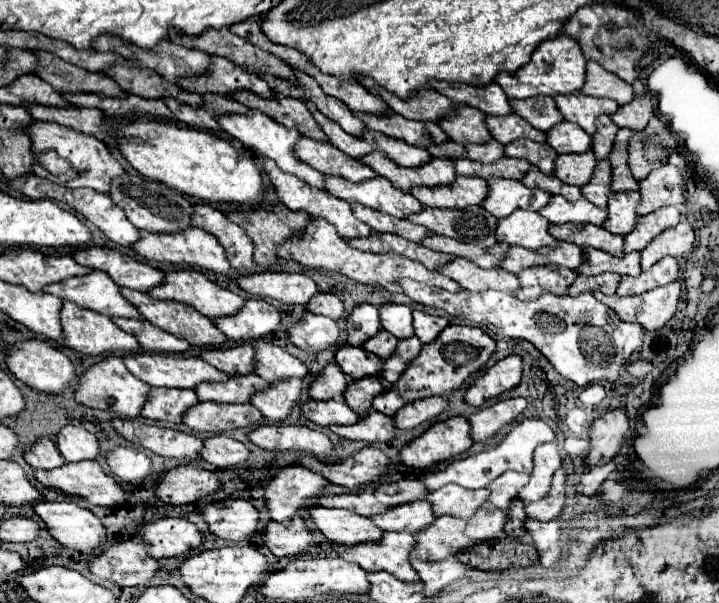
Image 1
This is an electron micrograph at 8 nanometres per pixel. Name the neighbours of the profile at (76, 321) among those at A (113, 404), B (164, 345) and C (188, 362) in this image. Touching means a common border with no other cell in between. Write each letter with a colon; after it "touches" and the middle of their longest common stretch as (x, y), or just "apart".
A: touches (115, 355)
B: touches (126, 332)
C: touches (131, 352)

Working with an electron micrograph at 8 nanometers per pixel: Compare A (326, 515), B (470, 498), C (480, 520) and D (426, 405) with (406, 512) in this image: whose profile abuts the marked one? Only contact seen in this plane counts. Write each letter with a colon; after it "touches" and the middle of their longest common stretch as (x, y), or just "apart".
A: touches (376, 525)
B: touches (431, 507)
C: apart
D: apart

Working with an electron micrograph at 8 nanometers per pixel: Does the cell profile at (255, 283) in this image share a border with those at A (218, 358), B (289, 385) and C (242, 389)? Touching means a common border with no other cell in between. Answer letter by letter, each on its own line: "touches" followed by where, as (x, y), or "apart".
A: apart
B: apart
C: apart

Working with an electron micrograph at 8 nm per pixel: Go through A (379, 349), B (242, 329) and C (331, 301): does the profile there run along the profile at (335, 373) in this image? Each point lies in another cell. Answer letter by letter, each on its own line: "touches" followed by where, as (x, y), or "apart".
A: apart
B: apart
C: apart

